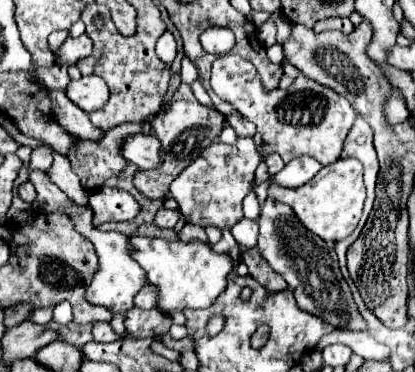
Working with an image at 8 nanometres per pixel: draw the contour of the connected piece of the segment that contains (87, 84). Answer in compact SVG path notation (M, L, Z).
M84 76L66 86L66 96L84 112L96 112L108 102L108 86L100 76Z

